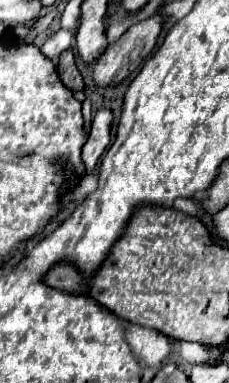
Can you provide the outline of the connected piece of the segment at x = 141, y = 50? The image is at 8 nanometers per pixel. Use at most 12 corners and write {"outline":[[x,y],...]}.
{"outline":[[162,16],[132,24],[94,66],[96,86],[126,80],[152,52]]}

